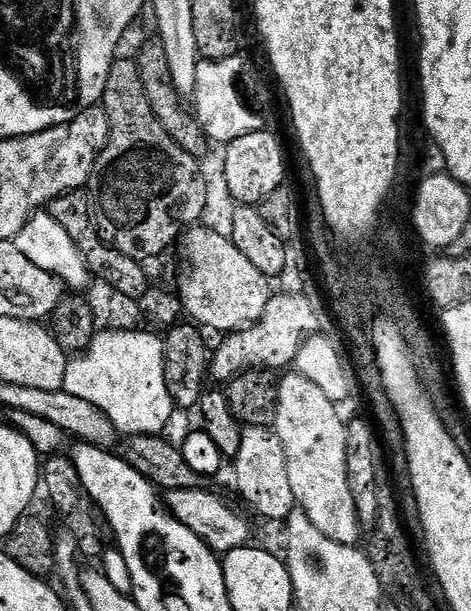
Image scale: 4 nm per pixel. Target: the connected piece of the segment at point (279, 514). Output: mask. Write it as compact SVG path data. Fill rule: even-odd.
M273 428L241 429L241 441L237 455L232 457L233 476L237 479L237 492L265 520L284 522L295 510L297 499L291 494L291 481L287 479L287 458L283 454L283 442L279 442Z

